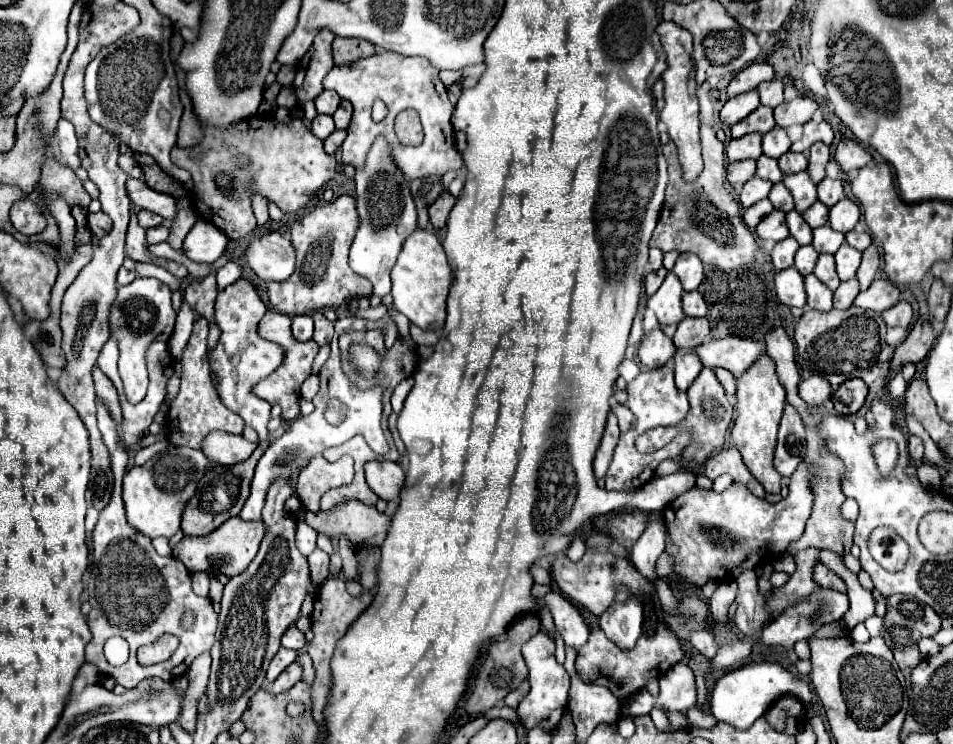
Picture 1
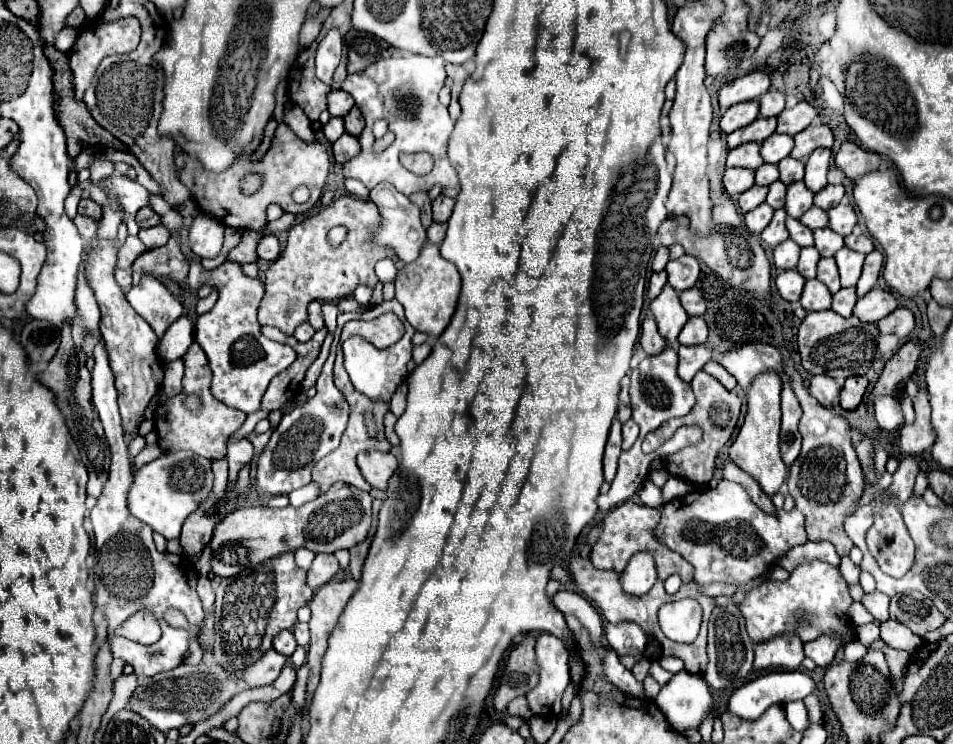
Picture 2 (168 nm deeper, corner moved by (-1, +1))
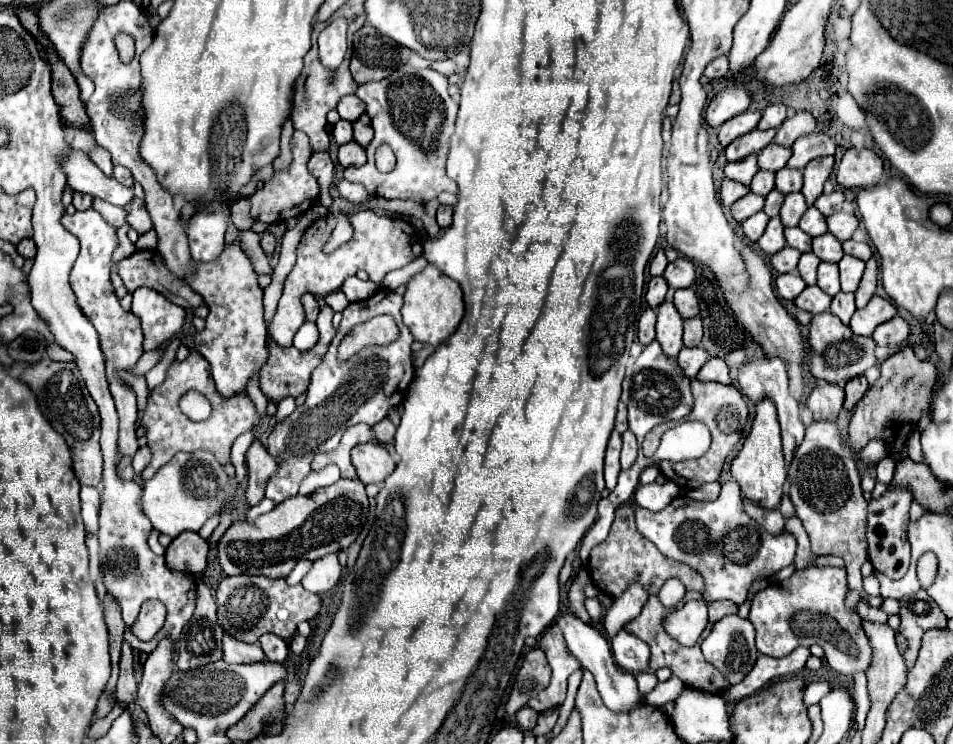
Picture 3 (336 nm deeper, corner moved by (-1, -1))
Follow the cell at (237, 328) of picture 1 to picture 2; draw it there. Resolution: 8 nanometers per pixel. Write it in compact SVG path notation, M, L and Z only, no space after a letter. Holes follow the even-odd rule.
M150 195L150 207L162 216L162 224L170 232L180 234L182 246L186 246L186 254L190 254L190 258L192 258L190 272L186 276L184 286L193 290L204 284L212 284L214 288L218 288L218 302L214 304L214 308L210 312L198 316L198 320L196 320L196 342L206 352L210 370L214 374L214 378L212 378L214 398L244 414L252 414L252 412L260 410L262 394L266 392L268 382L296 360L296 352L292 348L286 348L280 342L268 340L260 332L260 324L256 320L256 310L264 296L262 282L258 278L244 276L240 270L240 264L236 264L236 262L224 262L216 270L204 270L200 264L200 258L194 256L188 248L188 242L186 242L188 230L182 228L180 214L176 210L172 210L170 204L160 195Z

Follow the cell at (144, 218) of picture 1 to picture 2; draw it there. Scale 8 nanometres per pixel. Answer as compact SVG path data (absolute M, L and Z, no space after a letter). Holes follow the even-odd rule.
M150 206L138 210L138 214L136 214L136 224L138 224L140 228L152 228L152 226L158 226L160 222L162 222L160 216L158 216Z

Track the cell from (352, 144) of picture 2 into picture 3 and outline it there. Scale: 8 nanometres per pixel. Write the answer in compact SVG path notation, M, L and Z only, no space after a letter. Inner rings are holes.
M348 142L348 144L340 146L338 160L340 160L340 164L344 168L362 166L362 164L366 164L366 150L360 144L356 144L356 142Z

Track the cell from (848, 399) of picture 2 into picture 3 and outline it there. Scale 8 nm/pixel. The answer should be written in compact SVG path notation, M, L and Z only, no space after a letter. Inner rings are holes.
M856 376L856 378L848 380L848 382L846 382L846 400L844 400L844 408L852 410L852 408L858 404L858 400L864 396L866 390L868 390L868 382L866 382L864 376Z

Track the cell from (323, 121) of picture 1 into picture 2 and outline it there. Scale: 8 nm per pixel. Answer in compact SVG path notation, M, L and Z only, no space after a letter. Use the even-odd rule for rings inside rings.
M330 118L330 122L322 126L322 132L324 132L324 136L326 136L328 142L336 142L346 132L342 118Z

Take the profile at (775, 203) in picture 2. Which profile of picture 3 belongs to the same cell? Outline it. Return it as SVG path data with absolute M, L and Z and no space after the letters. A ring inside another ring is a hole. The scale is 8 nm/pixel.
M774 188L768 196L766 196L766 204L764 204L764 212L772 218L772 216L778 216L778 212L780 212L780 206L782 206L782 200L784 200L784 196Z

